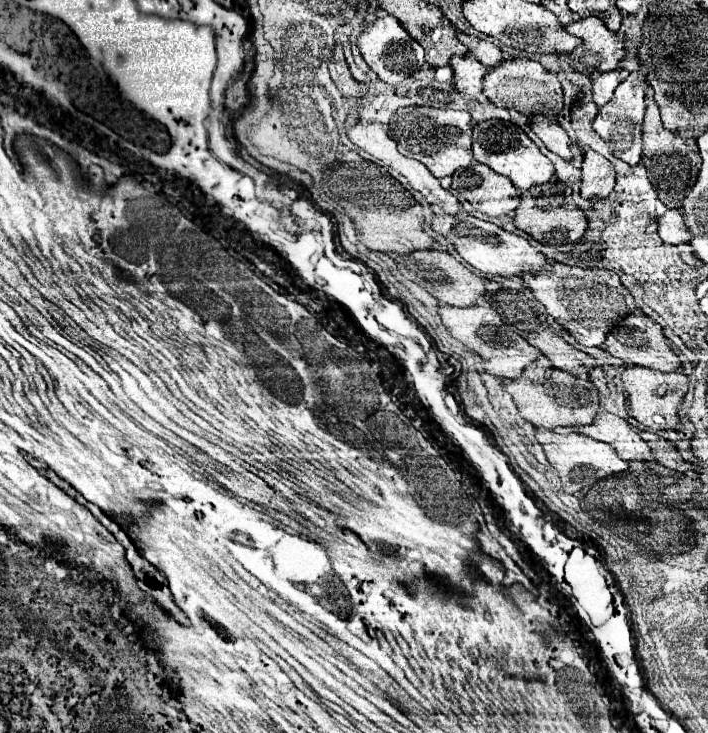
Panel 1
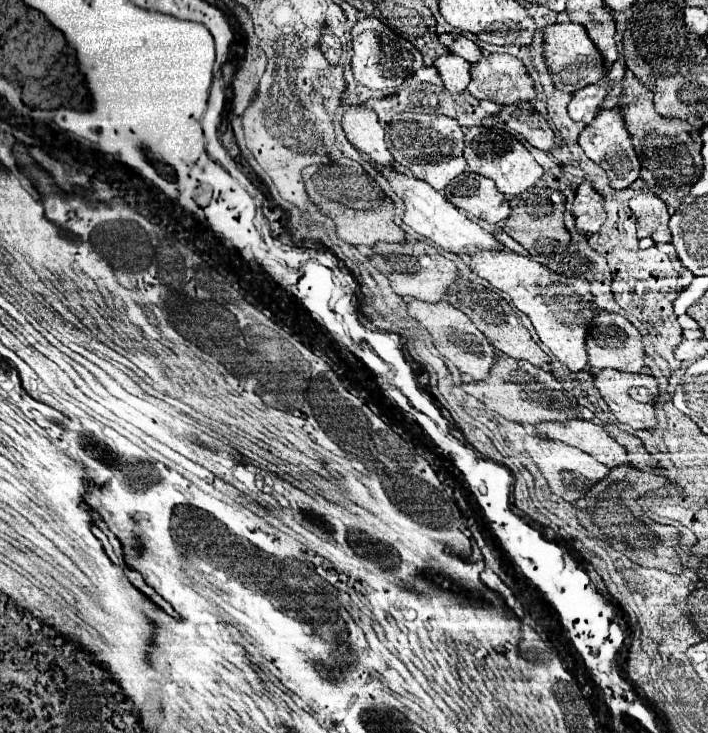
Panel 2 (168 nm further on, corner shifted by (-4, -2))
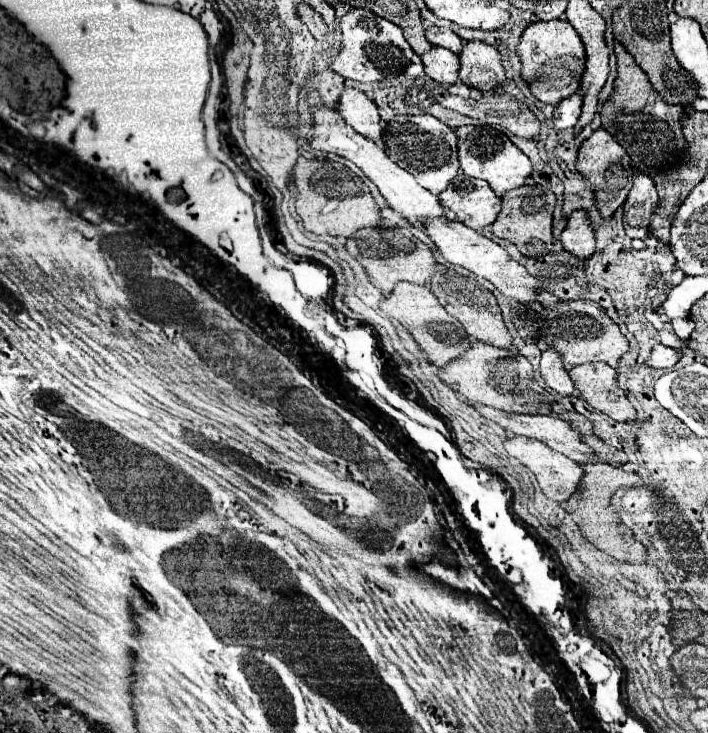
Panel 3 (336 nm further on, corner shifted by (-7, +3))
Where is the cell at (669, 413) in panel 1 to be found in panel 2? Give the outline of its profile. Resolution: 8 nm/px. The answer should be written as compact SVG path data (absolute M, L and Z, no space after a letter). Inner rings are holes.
M601 369L601 371L593 373L593 377L595 377L593 387L599 391L599 397L607 401L611 413L615 415L615 419L619 423L631 425L633 429L653 429L653 427L657 427L653 403L639 403L639 401L629 397L631 387L655 387L657 381L651 375L645 375L645 373L621 373L621 371L615 371L615 369Z

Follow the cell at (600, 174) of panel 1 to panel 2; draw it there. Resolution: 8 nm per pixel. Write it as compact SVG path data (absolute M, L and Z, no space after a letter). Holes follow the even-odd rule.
M585 181L577 191L575 191L575 201L571 209L575 217L575 227L583 237L589 237L593 233L599 233L599 227L605 221L605 211L603 211L603 197L591 187L589 181Z

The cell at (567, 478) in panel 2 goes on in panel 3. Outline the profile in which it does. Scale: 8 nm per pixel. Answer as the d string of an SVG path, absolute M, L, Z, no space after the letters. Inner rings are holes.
M512 436L506 442L506 450L508 450L508 454L512 454L514 458L518 458L526 468L530 468L536 474L536 478L538 478L544 494L550 500L568 500L576 492L576 488L578 488L578 484L580 484L580 480L584 476L584 470L582 470L582 466L578 462L574 462L568 456L552 450L550 446L546 446L544 442L540 442L536 438Z

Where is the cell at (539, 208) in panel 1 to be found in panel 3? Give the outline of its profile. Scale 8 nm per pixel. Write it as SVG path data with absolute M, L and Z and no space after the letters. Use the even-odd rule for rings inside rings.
M526 186L516 188L512 192L502 194L502 212L492 224L492 232L498 238L510 240L518 246L524 256L542 256L554 248L554 234L552 234L552 212L554 212L556 196L550 190L536 190L526 194Z

